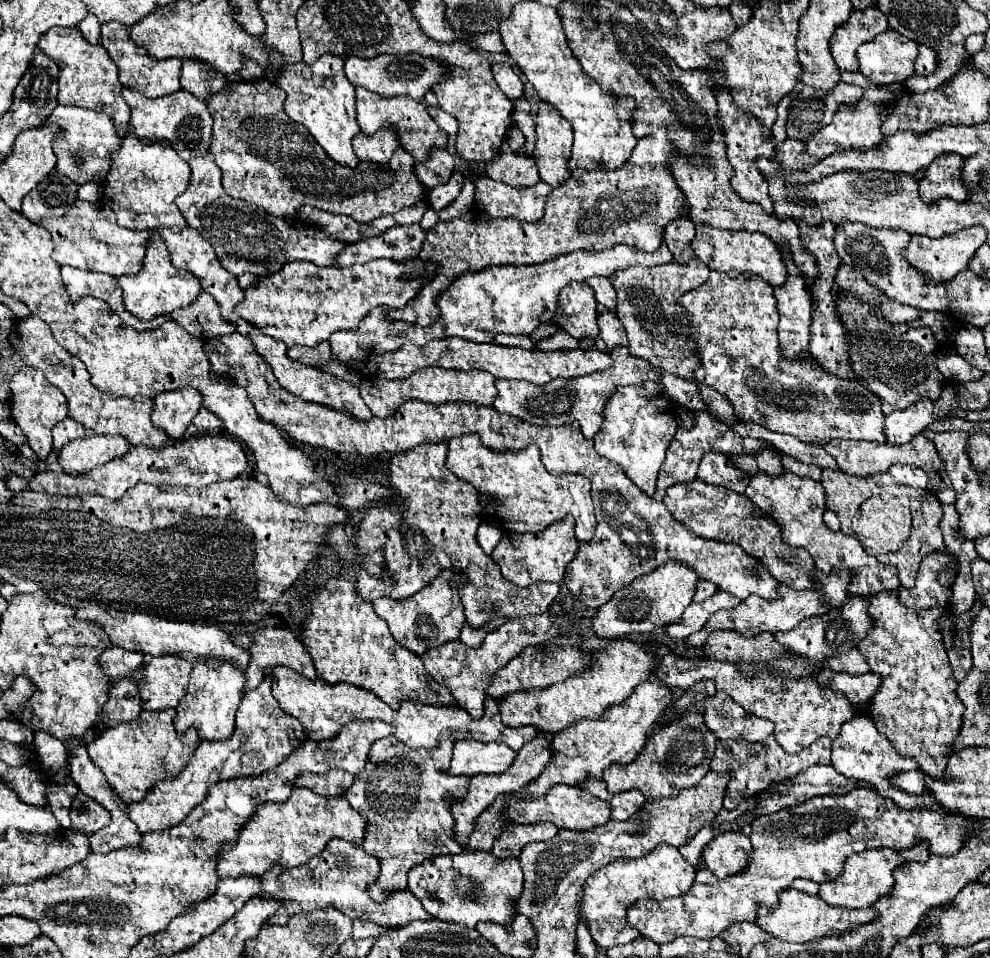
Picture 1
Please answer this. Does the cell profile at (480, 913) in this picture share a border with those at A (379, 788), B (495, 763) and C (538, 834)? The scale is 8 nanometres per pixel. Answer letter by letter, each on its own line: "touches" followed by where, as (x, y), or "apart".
A: touches (425, 861)
B: apart
C: touches (503, 857)

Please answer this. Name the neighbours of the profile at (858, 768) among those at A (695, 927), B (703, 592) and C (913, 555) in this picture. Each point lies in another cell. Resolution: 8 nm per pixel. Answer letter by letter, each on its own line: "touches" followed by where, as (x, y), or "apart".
A: touches (900, 805)
B: apart
C: apart

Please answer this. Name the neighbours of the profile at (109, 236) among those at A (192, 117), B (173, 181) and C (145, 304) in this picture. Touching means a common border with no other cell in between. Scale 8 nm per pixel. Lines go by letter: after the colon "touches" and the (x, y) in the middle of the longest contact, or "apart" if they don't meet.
A: apart
B: touches (118, 222)
C: touches (142, 258)

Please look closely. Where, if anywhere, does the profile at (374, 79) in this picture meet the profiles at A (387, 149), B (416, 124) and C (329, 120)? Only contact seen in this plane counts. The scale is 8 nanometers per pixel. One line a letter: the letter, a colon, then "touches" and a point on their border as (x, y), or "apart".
A: apart
B: touches (388, 97)
C: touches (346, 76)

